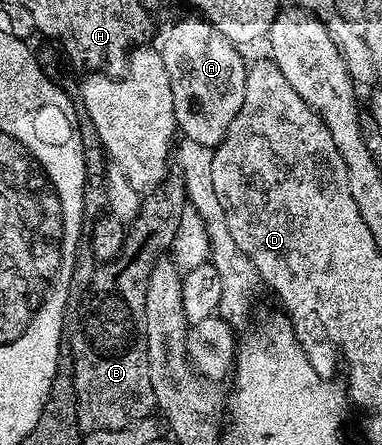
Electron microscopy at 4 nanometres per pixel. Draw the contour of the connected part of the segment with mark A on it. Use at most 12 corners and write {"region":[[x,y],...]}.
{"region":[[203,17],[158,43],[179,134],[215,149],[242,109],[241,48]]}

